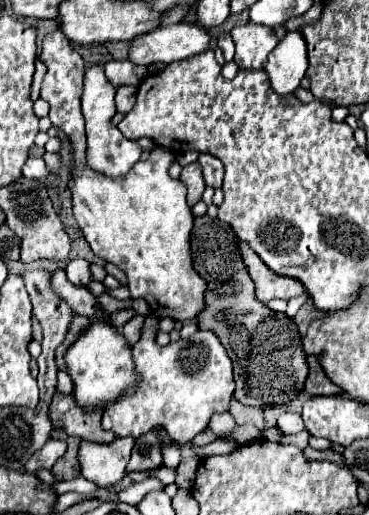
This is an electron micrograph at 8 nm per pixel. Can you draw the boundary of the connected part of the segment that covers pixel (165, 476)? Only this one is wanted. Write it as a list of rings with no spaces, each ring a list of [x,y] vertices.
[[[160,465],[160,467],[152,469],[152,477],[158,479],[158,481],[162,481],[164,485],[170,485],[170,483],[176,481],[176,469],[170,469],[166,465]]]

